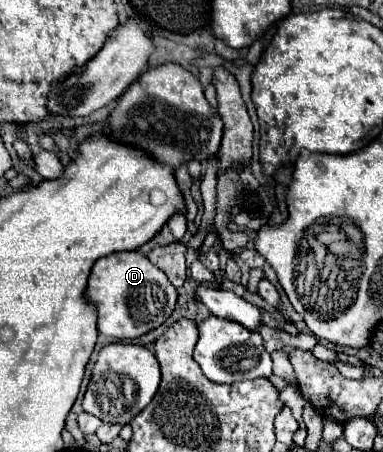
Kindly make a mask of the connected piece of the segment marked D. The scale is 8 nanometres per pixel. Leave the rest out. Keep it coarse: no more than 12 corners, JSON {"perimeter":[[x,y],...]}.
{"perimeter":[[139,251],[95,261],[85,299],[97,331],[135,339],[177,289]]}

